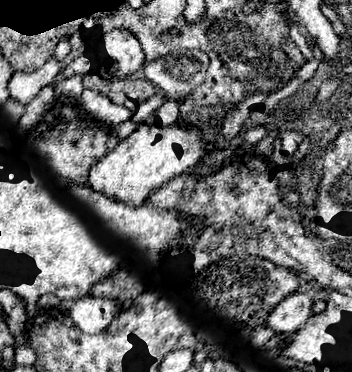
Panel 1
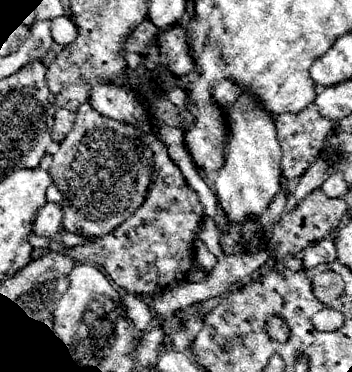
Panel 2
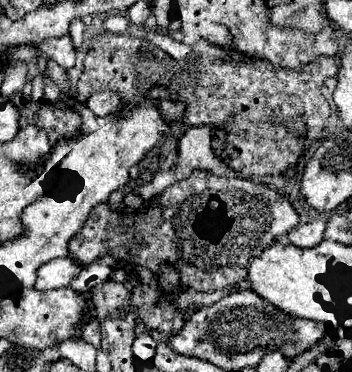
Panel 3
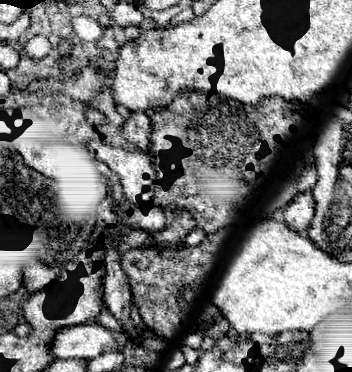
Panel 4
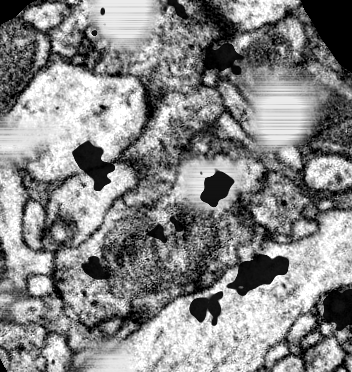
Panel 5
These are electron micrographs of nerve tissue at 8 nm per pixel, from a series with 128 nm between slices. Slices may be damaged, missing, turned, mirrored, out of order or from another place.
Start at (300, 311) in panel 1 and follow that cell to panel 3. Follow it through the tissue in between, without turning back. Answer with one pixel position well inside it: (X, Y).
(306, 236)

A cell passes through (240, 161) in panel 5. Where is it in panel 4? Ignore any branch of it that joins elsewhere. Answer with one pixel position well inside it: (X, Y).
(133, 169)

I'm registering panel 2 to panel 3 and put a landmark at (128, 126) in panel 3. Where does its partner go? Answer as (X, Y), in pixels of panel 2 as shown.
(247, 148)

